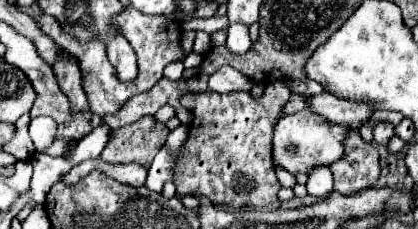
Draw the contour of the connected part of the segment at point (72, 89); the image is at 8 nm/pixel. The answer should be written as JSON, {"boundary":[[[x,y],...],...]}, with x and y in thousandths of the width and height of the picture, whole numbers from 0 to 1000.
{"boundary":[[[132,271],[127,306],[132,306],[132,332],[141,349],[151,410],[165,419],[175,489],[194,489],[194,480],[208,489],[213,454],[208,454],[208,419],[203,419],[199,384],[194,384],[189,279],[184,271]]]}

